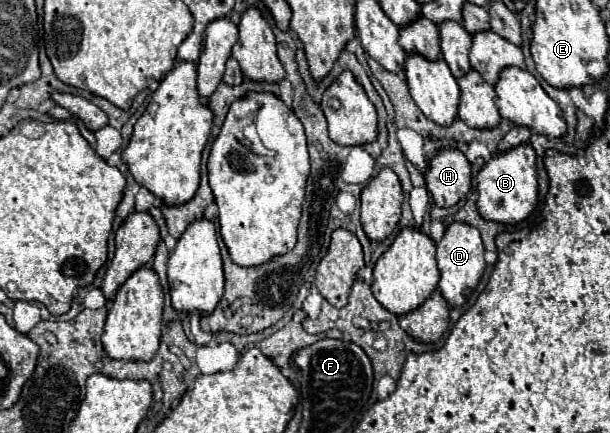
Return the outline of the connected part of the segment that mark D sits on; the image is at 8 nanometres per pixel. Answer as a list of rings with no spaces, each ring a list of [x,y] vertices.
[[[454,222],[446,228],[444,238],[438,242],[438,252],[436,252],[436,260],[438,260],[438,270],[440,270],[440,282],[438,282],[438,290],[442,292],[442,296],[454,304],[454,306],[462,306],[470,294],[470,290],[474,290],[480,282],[480,276],[486,268],[486,260],[484,260],[484,244],[480,238],[478,228],[466,224],[466,222]]]

